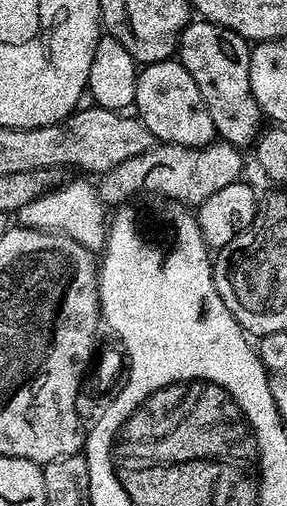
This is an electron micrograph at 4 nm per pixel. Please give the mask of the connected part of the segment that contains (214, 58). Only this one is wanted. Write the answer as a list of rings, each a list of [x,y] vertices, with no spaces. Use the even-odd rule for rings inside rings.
[[[192,20],[180,34],[178,61],[194,76],[217,135],[237,148],[251,147],[262,131],[260,105],[250,88],[251,55],[252,46],[247,38],[213,22]]]

